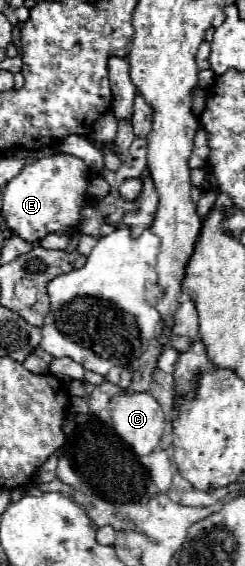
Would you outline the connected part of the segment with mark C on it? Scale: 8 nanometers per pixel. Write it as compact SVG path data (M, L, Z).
M121 391L119 395L115 395L111 399L111 419L115 425L115 431L119 433L119 437L133 447L133 451L137 455L149 455L153 453L153 449L159 445L159 439L163 435L163 427L165 427L165 417L163 411L159 407L159 403L149 395L149 393L125 393Z

